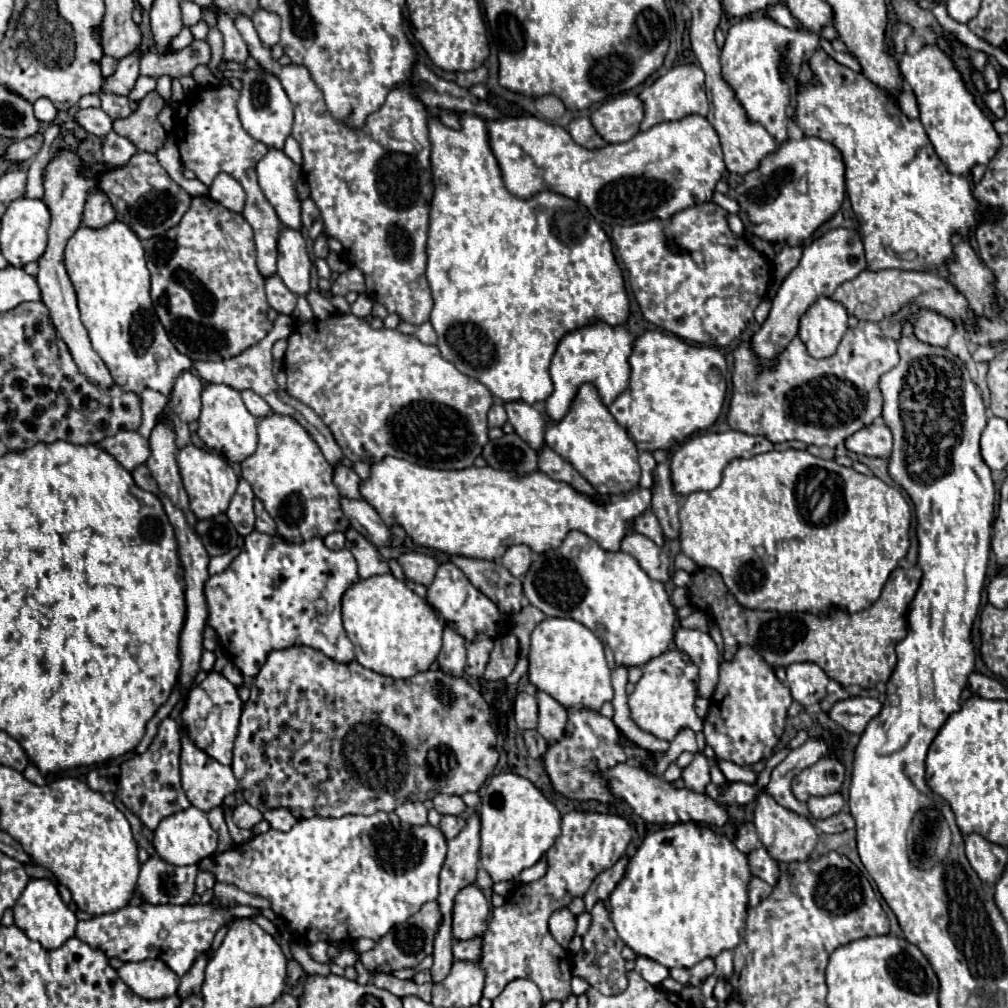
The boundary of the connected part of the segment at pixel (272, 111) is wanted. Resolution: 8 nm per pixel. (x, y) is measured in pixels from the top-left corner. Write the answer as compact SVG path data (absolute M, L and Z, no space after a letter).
M238 70L236 78L242 80L242 90L240 90L240 100L238 100L238 112L240 112L240 122L244 126L244 130L254 138L260 140L262 144L266 144L268 148L276 148L282 150L284 148L284 140L290 136L292 130L292 120L294 120L294 112L292 112L292 104L280 84L280 80L274 74L260 74L260 72L246 72L246 70Z

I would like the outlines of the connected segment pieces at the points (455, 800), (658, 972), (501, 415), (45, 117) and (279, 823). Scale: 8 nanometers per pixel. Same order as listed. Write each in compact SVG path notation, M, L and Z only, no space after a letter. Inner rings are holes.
M436 794L434 796L434 808L440 812L440 814L462 814L466 810L466 804L462 802L460 796L448 796L448 794Z
M636 956L634 964L636 964L634 970L650 984L660 984L664 978L670 976L668 970L662 964L658 964L658 962L654 962L654 960L646 958L646 956Z
M496 400L488 412L488 428L500 428L504 426L506 422L506 410L504 410L504 404L500 400Z
M36 100L34 102L34 116L40 120L40 122L52 122L54 118L56 118L56 108L54 108L54 104L50 104L50 100Z
M276 808L276 810L268 810L264 814L266 822L274 828L274 830L280 830L280 832L288 832L294 824L296 824L296 818L290 814L290 810L286 808Z

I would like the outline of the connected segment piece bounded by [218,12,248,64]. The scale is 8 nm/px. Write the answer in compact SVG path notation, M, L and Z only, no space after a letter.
M224 12L218 14L218 30L224 34L224 60L234 60L242 64L248 58L248 46L232 24L232 18Z

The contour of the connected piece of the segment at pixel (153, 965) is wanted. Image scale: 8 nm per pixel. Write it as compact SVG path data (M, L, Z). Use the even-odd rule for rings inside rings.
M142 960L122 964L118 968L118 976L134 994L146 1000L174 996L180 984L178 974L174 974L162 960Z

